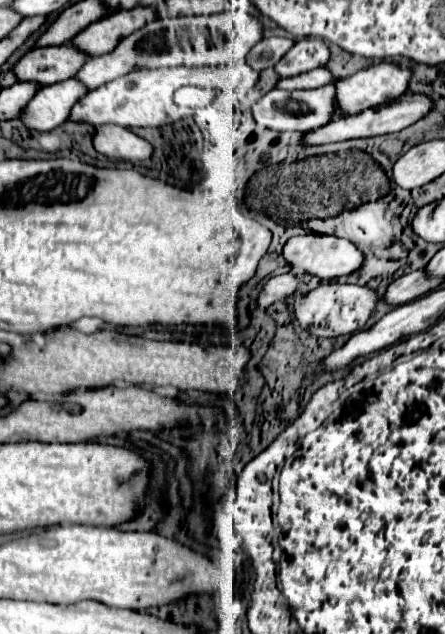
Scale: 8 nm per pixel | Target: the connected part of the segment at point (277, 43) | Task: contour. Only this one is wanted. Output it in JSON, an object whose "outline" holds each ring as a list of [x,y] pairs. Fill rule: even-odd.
{"outline":[[[264,38],[262,42],[258,42],[246,56],[248,64],[262,72],[266,68],[274,68],[274,64],[278,64],[278,60],[294,46],[296,42],[292,38]]]}

